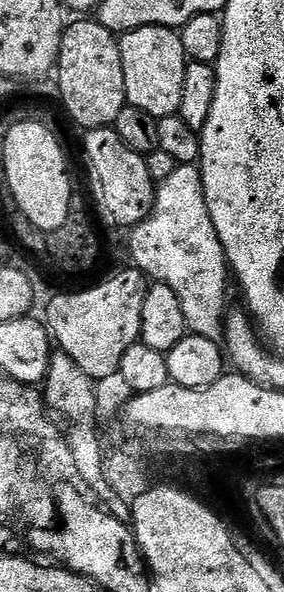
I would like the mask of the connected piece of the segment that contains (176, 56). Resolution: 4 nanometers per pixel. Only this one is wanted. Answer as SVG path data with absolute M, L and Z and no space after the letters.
M148 26L128 30L120 35L119 41L126 103L143 108L143 112L156 119L178 113L183 100L183 76L187 65L180 33L167 26Z

